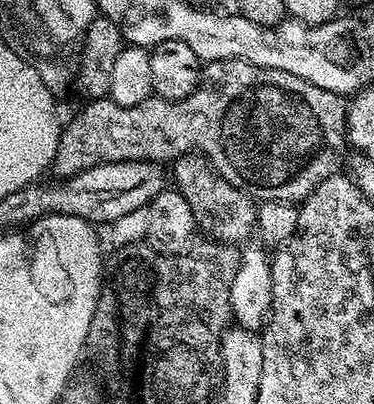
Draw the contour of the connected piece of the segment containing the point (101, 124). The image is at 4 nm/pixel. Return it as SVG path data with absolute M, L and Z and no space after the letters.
M222 59L221 61L213 61L212 63L206 64L199 72L199 84L197 85L197 89L193 89L193 93L181 101L169 101L168 99L152 97L145 101L141 101L141 105L126 107L125 105L117 105L110 97L104 97L102 99L93 99L84 102L84 104L84 107L81 108L68 123L66 120L61 127L59 140L57 141L57 153L53 160L53 171L56 171L56 176L58 176L59 179L68 179L77 173L81 173L85 169L93 169L102 163L141 161L142 163L171 165L174 164L175 160L180 159L181 156L189 155L196 151L207 160L210 167L215 170L216 175L222 175L226 183L233 185L238 191L244 191L244 193L251 196L252 199L256 201L276 199L277 201L298 204L300 201L308 199L316 189L324 186L329 176L340 174L342 167L339 166L341 166L342 163L344 166L345 163L345 155L343 159L343 147L346 148L348 146L348 100L337 93L329 93L325 89L319 89L317 85L313 85L301 77L293 77L293 73L285 73L281 69L258 67L249 61Z

